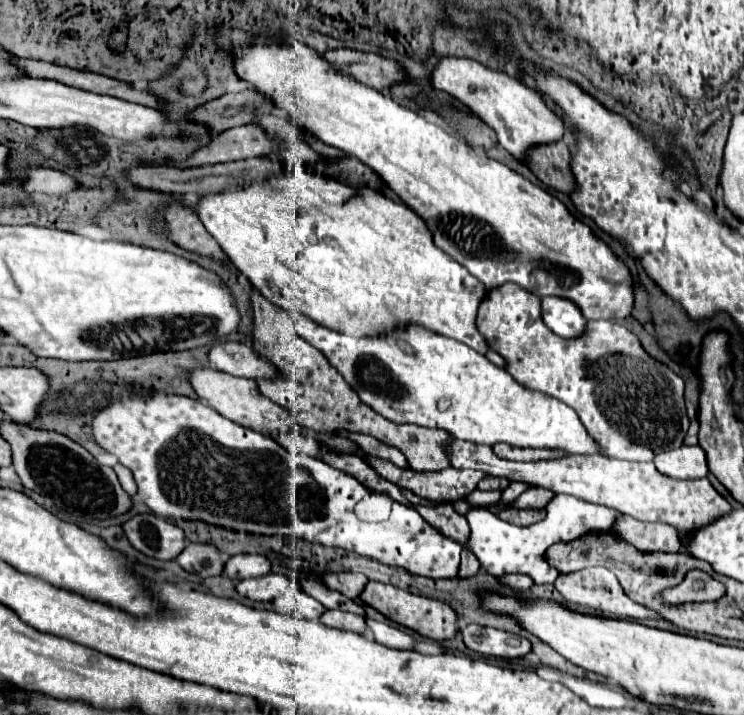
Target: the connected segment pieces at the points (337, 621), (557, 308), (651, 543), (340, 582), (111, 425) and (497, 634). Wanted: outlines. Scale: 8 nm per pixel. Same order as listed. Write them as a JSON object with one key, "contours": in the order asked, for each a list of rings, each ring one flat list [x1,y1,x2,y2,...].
{"contours":[[[325,610,319,616,319,622,329,626,329,628,339,628,339,630,351,630,363,634,365,630,365,618,353,612,343,612,343,610]],[[545,296,541,298,543,322,563,338,579,338,587,330,587,318,567,298]],[[621,514,613,522,611,532,635,546,639,552,677,552,677,530,667,524,639,522,631,516]],[[335,572,335,574,323,574,321,578,325,582,327,588,333,588,341,594,345,594,347,598,357,598,363,590,363,586,367,584,367,576,365,574,353,574,353,572]],[[141,394,139,398,123,398,95,416,93,436,101,448,115,454,119,462,133,472,137,478,139,498,159,516,173,520,203,520,215,526,253,534,305,538,323,546,353,550,361,556,369,556,391,566,403,566,413,574,429,578,457,578,459,574,461,546,427,524,415,508,393,502,387,520,359,520,359,514,355,514,353,508,359,506,359,502,363,502,363,498,369,494,359,480,331,468,317,456,291,454,273,438,223,418,201,400,175,398,173,394]],[[477,624,463,626,461,636,469,650,485,656,521,658,531,650,531,644,527,638,497,630,497,628,489,628,489,626,477,626]]]}

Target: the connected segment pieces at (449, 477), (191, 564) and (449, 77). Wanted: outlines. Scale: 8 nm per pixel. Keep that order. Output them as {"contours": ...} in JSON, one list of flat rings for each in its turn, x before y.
{"contours":[[[365,458,365,462,373,466,385,480,401,488,407,488,413,494,419,494,421,498,437,500,443,504,463,498,463,494,469,494,477,486,477,482,485,476,479,474,477,470,455,470,455,468,445,468,439,472,403,470,379,458]],[[189,542,185,550,177,556,177,562,187,570,195,572,201,578,219,576,225,566,225,558,219,548,211,542]],[[443,58,431,78,437,90,443,90,471,108,483,122,487,122,499,138,499,144,521,164,527,164,527,152,541,144,551,144,563,138,565,126,561,118,547,106,537,90,529,90,515,78,489,70,477,60]]]}

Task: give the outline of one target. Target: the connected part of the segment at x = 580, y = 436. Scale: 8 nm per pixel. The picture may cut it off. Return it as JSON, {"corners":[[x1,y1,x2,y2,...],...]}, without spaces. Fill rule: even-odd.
{"corners":[[297,314,293,328,303,340,323,352,367,406,391,422,439,428,459,440,489,446,505,442,517,448,565,450,567,454,585,456,603,452,587,434,575,410,547,394,529,390,507,370,491,364,483,354,453,338,409,326,387,338,357,340,313,324,301,314]]}

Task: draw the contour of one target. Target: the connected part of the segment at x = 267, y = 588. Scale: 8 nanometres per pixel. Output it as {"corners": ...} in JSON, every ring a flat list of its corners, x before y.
{"corners":[[267,574,259,578,245,578,241,580,235,588,241,596,249,600,259,600,259,602,269,602,275,596,283,594,289,586,289,578,283,574]]}

